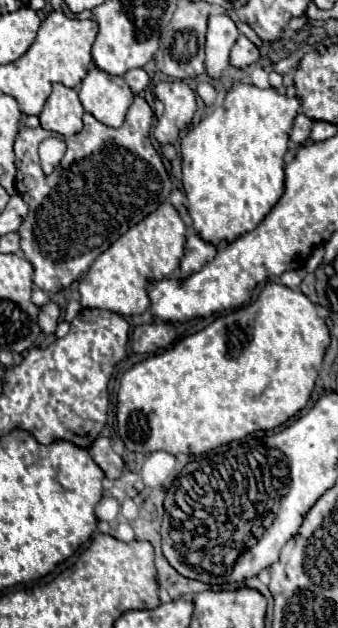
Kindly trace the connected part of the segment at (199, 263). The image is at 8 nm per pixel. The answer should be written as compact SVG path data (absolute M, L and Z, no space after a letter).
M191 233L187 237L185 257L183 257L181 265L179 265L179 275L181 277L187 277L187 275L199 271L205 263L209 263L217 255L217 251L219 251L217 245L203 241L197 233Z

